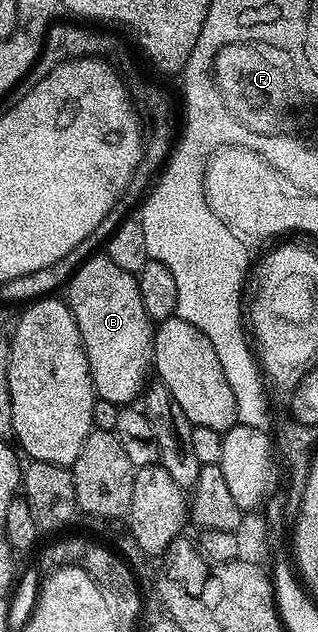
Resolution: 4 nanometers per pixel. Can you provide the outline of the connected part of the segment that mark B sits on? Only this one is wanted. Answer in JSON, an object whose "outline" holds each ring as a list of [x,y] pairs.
{"outline":[[[108,255],[88,257],[79,266],[67,282],[67,304],[73,311],[73,318],[81,332],[81,342],[89,360],[89,370],[93,376],[93,392],[100,400],[110,401],[119,407],[128,406],[142,396],[146,388],[145,376],[151,373],[153,363],[154,322],[149,320],[147,311],[143,311],[143,299],[139,295],[137,278],[111,263]]]}

